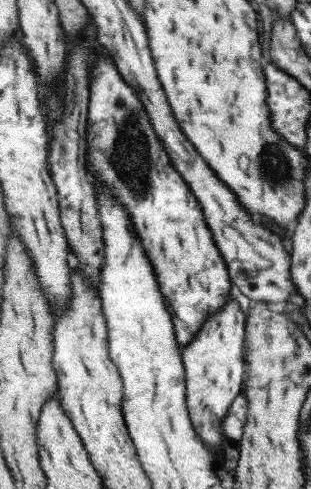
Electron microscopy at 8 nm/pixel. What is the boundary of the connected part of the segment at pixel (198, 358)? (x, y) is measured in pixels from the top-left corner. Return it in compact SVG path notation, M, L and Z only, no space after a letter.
M229 297L229 302L218 313L213 313L203 328L188 346L183 347L185 371L187 371L187 401L189 414L197 434L205 444L217 450L223 441L221 426L229 413L232 403L244 393L246 380L245 338L246 313L239 301Z

